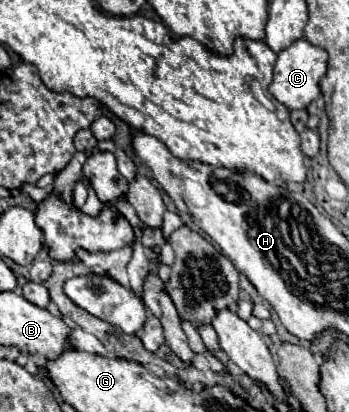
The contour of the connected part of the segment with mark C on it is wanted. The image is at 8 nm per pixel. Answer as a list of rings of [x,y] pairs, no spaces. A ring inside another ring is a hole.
[[[305,38],[293,42],[289,48],[281,50],[279,56],[277,56],[277,62],[275,62],[275,68],[273,68],[273,82],[271,82],[271,86],[269,86],[269,92],[271,92],[281,104],[285,104],[289,110],[307,108],[307,106],[321,94],[319,82],[321,82],[321,78],[325,76],[327,58],[329,58],[329,54],[327,54],[323,48],[313,46],[313,44],[307,42]]]

